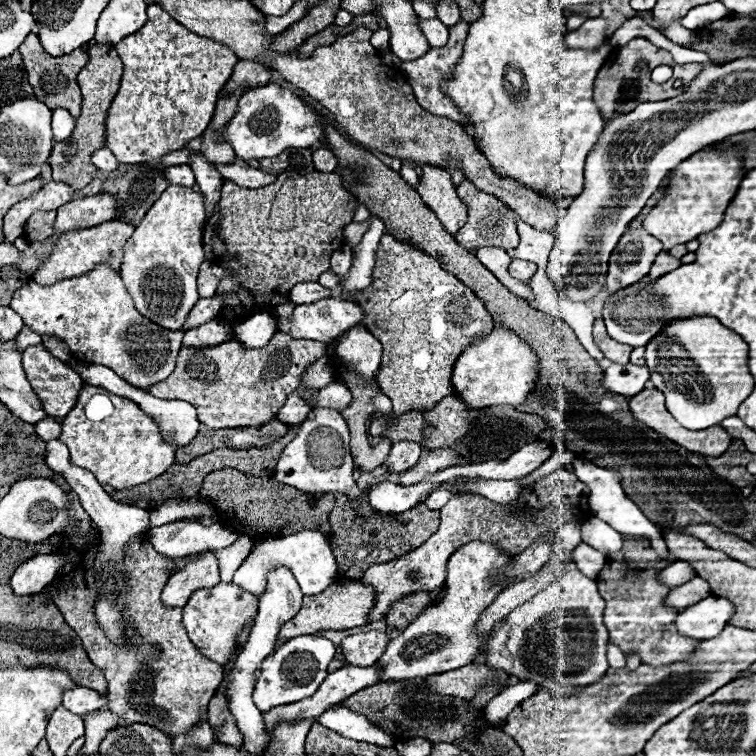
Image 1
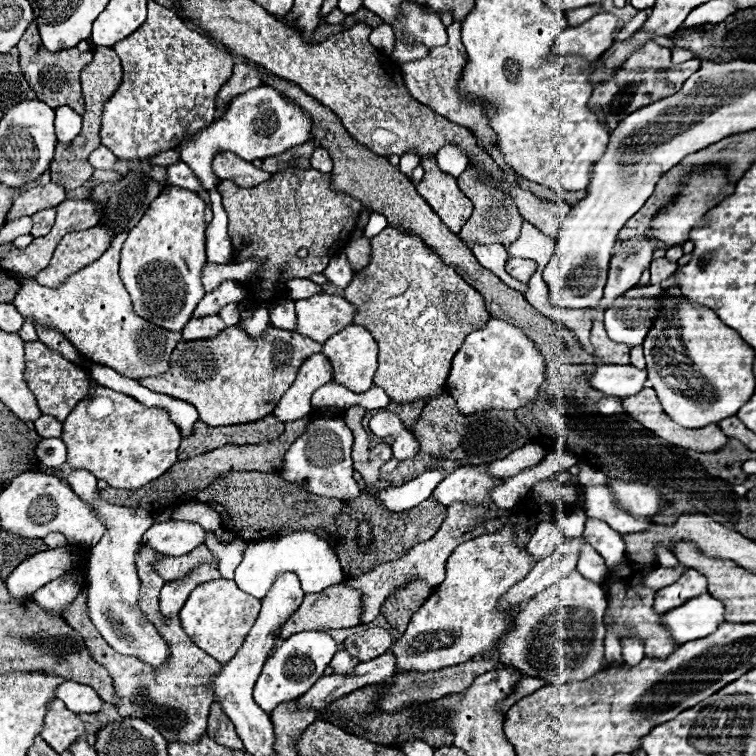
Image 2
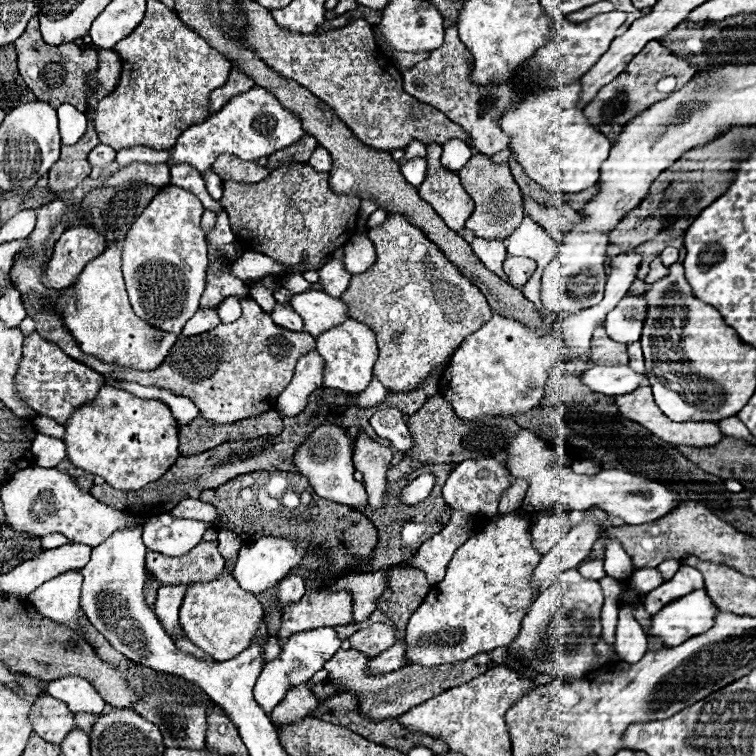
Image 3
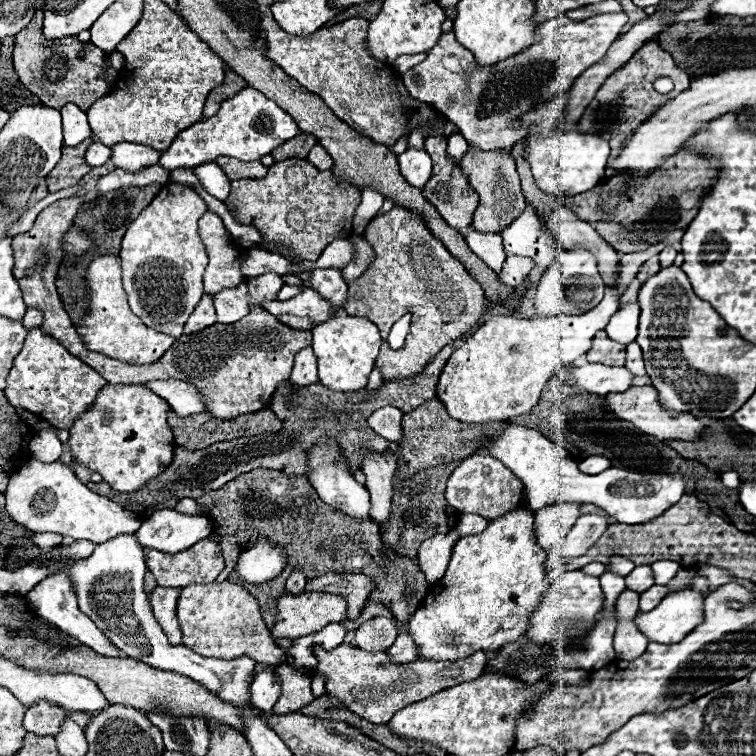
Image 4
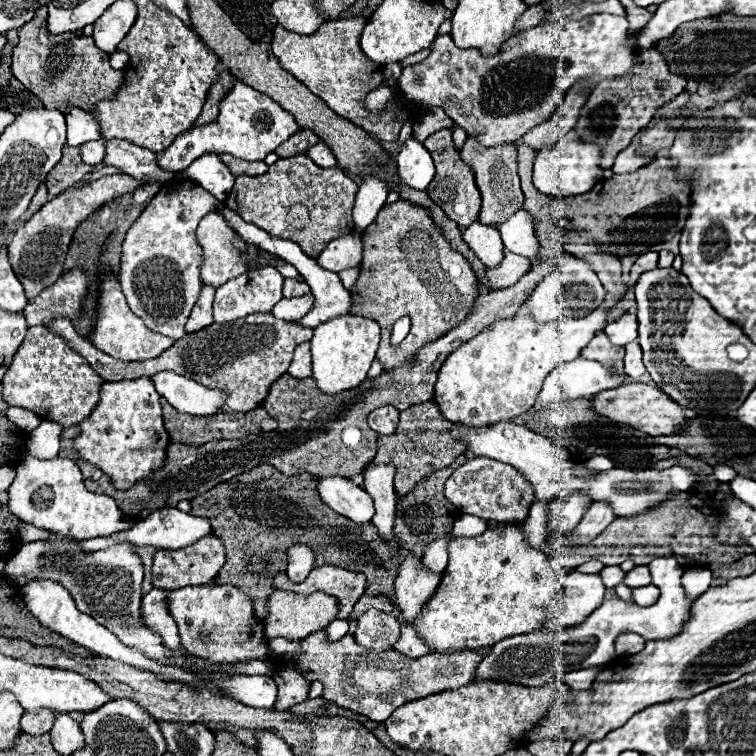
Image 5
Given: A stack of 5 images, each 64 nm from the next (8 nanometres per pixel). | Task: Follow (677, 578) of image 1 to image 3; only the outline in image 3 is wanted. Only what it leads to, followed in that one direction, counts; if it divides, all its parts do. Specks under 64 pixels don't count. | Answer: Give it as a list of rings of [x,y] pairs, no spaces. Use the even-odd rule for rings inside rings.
[[[642,568],[642,570],[636,570],[634,574],[632,574],[632,578],[630,578],[630,582],[634,584],[634,586],[638,586],[638,590],[644,590],[644,592],[650,592],[650,590],[654,590],[654,588],[658,588],[658,586],[662,586],[664,582],[668,582],[658,570],[650,570],[650,568]]]

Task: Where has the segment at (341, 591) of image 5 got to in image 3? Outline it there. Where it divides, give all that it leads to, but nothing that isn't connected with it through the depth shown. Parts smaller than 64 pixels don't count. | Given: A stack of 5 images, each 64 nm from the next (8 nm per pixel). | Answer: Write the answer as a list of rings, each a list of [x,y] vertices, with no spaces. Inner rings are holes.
[[[380,568],[370,574],[348,574],[334,578],[326,588],[330,590],[348,590],[354,596],[354,622],[364,622],[376,610],[378,598],[388,586],[388,570]]]

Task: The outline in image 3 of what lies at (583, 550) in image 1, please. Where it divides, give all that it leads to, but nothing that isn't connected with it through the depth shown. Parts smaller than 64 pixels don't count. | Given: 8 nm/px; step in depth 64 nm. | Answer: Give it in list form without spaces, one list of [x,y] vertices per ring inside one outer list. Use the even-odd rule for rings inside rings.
[[[592,558],[592,560],[584,562],[584,564],[580,564],[578,572],[584,574],[584,578],[592,578],[592,580],[606,578],[606,572],[604,572],[604,566],[602,566],[600,558]]]

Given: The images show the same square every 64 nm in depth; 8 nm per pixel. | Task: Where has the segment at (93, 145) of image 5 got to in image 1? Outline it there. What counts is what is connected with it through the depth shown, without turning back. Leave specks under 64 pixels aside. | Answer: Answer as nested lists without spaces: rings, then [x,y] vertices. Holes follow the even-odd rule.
[[[102,148],[102,150],[96,150],[92,154],[92,162],[96,164],[96,168],[104,170],[104,172],[114,172],[118,168],[118,160],[116,156],[108,150],[108,148]]]

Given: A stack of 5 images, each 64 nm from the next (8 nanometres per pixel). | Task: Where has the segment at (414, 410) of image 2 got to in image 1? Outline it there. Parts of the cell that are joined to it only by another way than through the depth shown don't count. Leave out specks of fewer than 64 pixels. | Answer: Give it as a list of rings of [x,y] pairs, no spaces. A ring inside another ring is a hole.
[[[408,412],[396,420],[398,422],[396,422],[395,429],[387,430],[386,437],[392,443],[410,440],[410,442],[418,442],[424,448],[424,430],[426,430],[424,416],[420,412]]]

